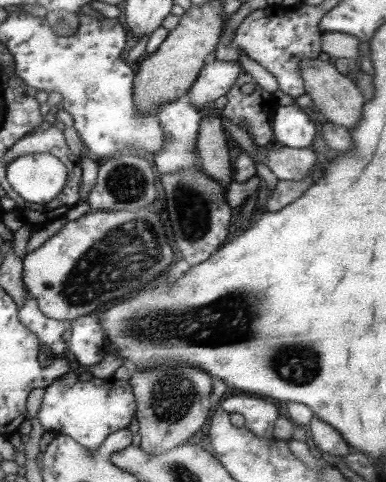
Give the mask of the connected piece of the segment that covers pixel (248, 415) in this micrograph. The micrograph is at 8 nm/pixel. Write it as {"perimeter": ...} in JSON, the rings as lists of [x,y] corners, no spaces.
{"perimeter":[[[230,396],[221,402],[220,407],[229,414],[242,414],[245,427],[257,436],[273,438],[274,424],[278,420],[278,408],[274,404],[248,396]]]}

